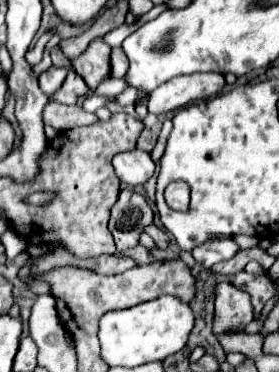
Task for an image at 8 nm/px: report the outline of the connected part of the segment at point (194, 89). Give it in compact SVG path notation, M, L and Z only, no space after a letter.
M219 72L177 76L161 86L157 86L153 92L149 92L147 106L149 106L151 114L173 112L195 100L215 96L223 86L225 86L225 78Z

